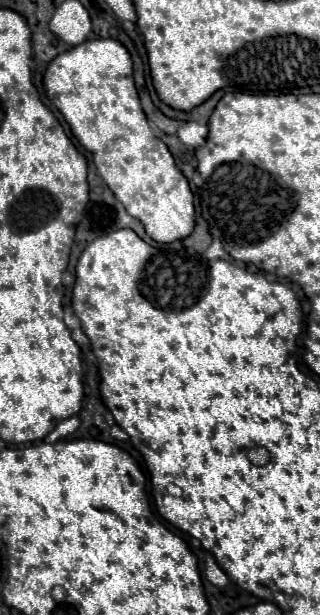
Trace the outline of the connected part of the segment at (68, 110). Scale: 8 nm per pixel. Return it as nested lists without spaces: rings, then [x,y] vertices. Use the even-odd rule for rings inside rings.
[[[90,39],[64,53],[60,53],[46,69],[44,85],[48,97],[70,123],[76,139],[94,155],[96,171],[104,183],[112,189],[116,199],[122,201],[126,211],[140,219],[146,227],[146,233],[158,243],[172,243],[184,239],[194,231],[194,195],[190,191],[188,179],[176,167],[172,153],[166,143],[158,139],[148,125],[148,119],[142,111],[142,103],[134,85],[132,57],[126,47],[116,39]]]

